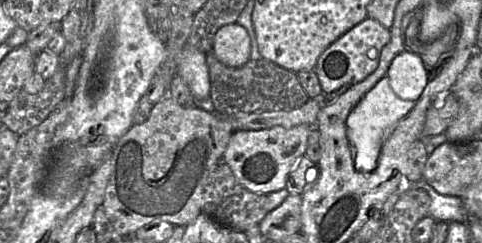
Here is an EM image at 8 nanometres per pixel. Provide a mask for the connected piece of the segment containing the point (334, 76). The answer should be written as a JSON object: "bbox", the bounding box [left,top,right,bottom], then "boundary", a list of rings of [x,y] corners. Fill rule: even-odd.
{"bbox":[315,17,390,95],"boundary":[[[367,17],[333,42],[318,58],[315,73],[324,95],[335,92],[345,85],[355,85],[378,67],[383,47],[390,41],[390,29]]]}

